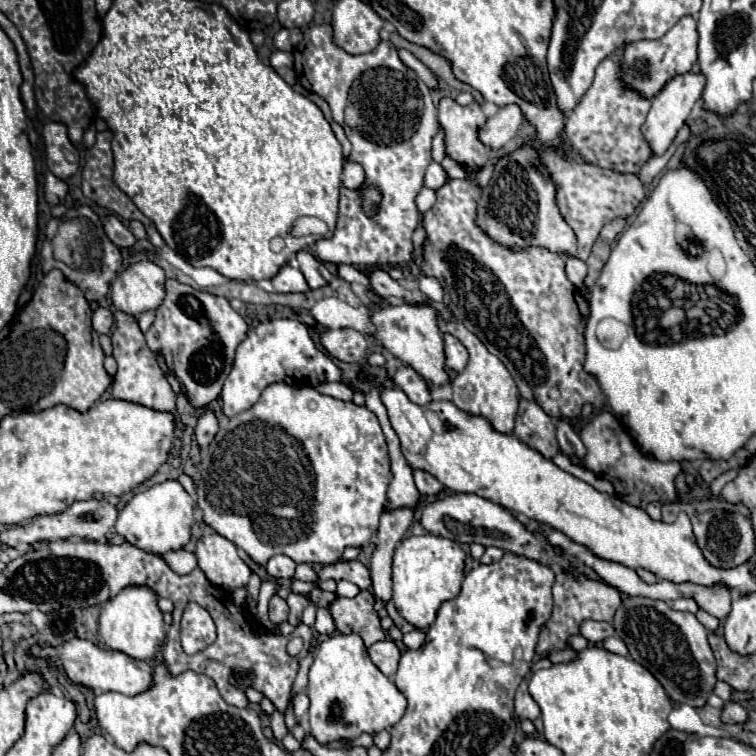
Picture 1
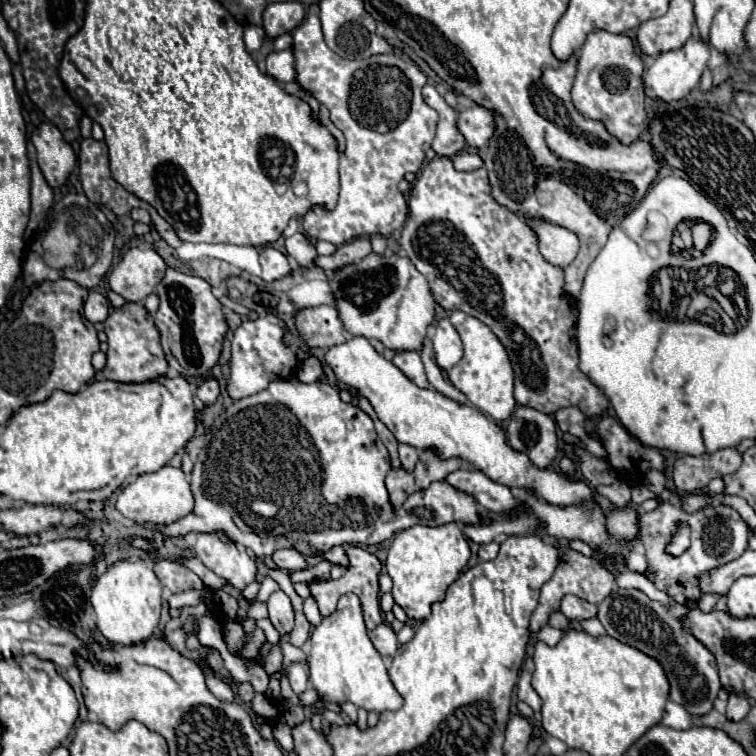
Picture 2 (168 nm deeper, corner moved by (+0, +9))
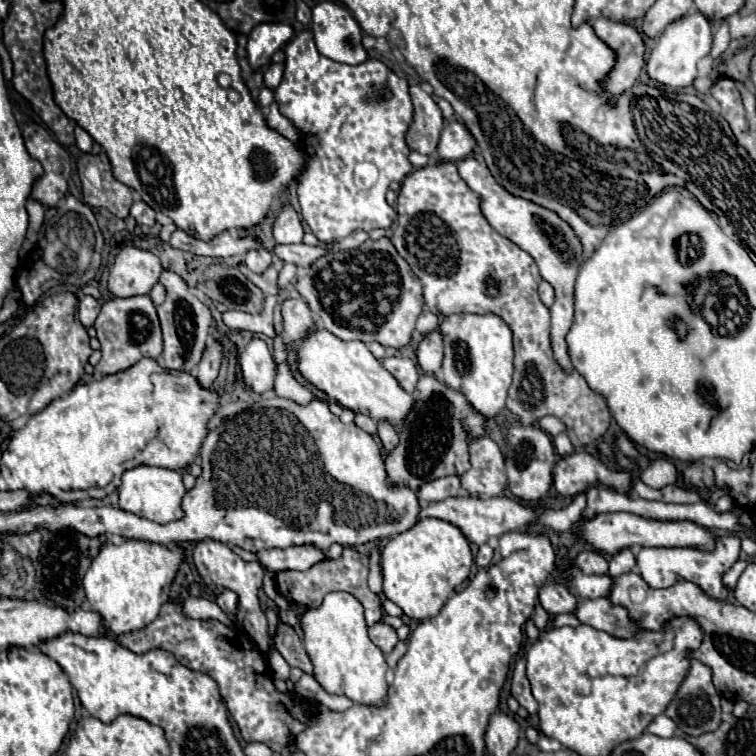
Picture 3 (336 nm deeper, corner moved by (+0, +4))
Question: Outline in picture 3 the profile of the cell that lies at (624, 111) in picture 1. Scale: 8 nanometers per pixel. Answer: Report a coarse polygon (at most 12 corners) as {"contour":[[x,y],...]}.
{"contour":[[596,18],[594,32],[618,54],[604,86],[612,96],[634,86],[644,40],[634,24]]}

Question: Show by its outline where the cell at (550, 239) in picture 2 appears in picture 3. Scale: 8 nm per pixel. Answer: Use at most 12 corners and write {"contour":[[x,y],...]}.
{"contour":[[474,156],[456,168],[488,224],[536,260],[554,286],[550,344],[564,336],[580,238],[556,212],[504,190]]}

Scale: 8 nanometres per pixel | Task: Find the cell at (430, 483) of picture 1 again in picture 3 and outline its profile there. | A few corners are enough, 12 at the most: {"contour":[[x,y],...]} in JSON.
{"contour":[[376,420],[384,450],[396,446],[396,430],[386,420]]}

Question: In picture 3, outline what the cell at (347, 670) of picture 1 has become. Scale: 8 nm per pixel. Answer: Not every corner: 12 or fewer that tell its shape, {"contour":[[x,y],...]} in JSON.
{"contour":[[330,592],[300,616],[330,694],[384,704],[386,660],[362,604]]}

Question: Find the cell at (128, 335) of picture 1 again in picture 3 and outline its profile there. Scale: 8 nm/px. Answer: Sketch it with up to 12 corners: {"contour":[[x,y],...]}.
{"contour":[[150,296],[108,298],[94,322],[94,380],[158,360]]}

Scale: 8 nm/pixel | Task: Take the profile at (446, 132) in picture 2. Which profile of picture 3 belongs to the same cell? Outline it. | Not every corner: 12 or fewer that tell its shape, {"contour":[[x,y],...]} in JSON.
{"contour":[[420,86],[408,92],[414,104],[406,136],[410,150],[430,156],[444,126],[442,112]]}

